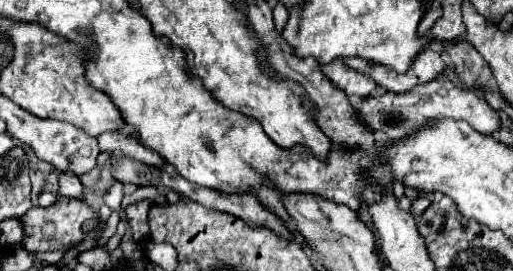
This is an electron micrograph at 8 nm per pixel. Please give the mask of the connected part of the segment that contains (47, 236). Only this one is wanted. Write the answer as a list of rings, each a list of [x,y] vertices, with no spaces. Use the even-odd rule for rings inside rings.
[[[58,196],[56,204],[48,206],[48,208],[30,208],[26,212],[26,216],[22,216],[24,222],[24,242],[22,246],[30,252],[52,252],[56,248],[66,248],[68,244],[74,242],[82,242],[86,238],[86,234],[82,232],[82,222],[86,222],[88,218],[96,218],[98,214],[88,208],[82,200],[76,198],[64,198]]]

